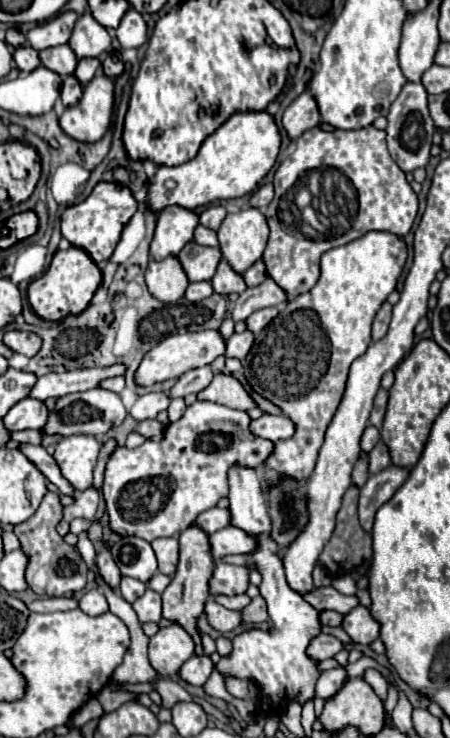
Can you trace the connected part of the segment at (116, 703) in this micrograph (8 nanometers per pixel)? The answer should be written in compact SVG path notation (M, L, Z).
M110 683L110 685L106 685L106 687L96 695L96 699L102 703L104 713L116 711L122 703L128 703L128 701L130 701L130 699L134 699L134 697L136 697L136 695L132 695L132 693L124 691L124 689L116 689L112 683Z

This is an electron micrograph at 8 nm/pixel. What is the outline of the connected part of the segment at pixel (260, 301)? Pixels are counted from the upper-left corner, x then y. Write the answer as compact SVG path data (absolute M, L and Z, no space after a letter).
M268 277L262 285L246 289L238 297L238 301L234 303L234 309L232 309L232 319L234 319L234 323L244 321L252 311L258 311L264 307L278 307L286 299L288 299L286 293Z

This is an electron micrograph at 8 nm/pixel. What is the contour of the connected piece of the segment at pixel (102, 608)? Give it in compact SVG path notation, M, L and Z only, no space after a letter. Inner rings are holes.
M92 589L88 593L82 595L82 599L78 601L80 609L86 613L86 615L102 615L108 611L108 603L106 603L106 597L98 591L98 589Z

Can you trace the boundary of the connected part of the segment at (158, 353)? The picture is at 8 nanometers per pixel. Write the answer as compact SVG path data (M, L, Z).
M198 331L198 333L184 333L184 335L166 337L166 339L162 339L162 343L152 347L144 355L142 363L138 365L138 369L134 373L134 381L140 387L150 387L150 385L162 383L166 379L176 379L190 369L210 365L218 355L224 355L224 349L226 349L226 343L218 331Z

